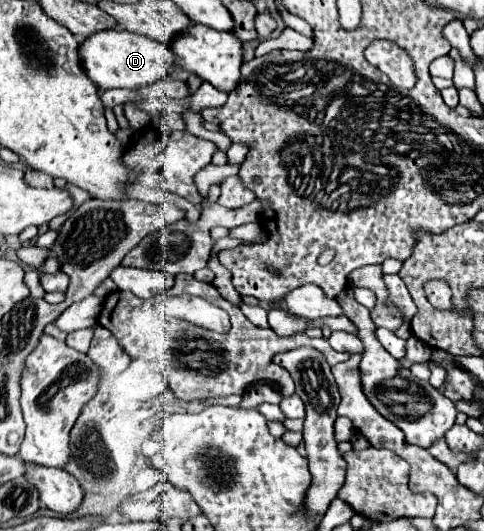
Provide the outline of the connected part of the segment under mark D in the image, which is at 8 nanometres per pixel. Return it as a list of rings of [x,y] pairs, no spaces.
[[[122,29],[94,33],[88,41],[80,45],[78,55],[86,75],[100,89],[140,89],[160,81],[176,69],[170,47],[144,35],[134,35]]]

